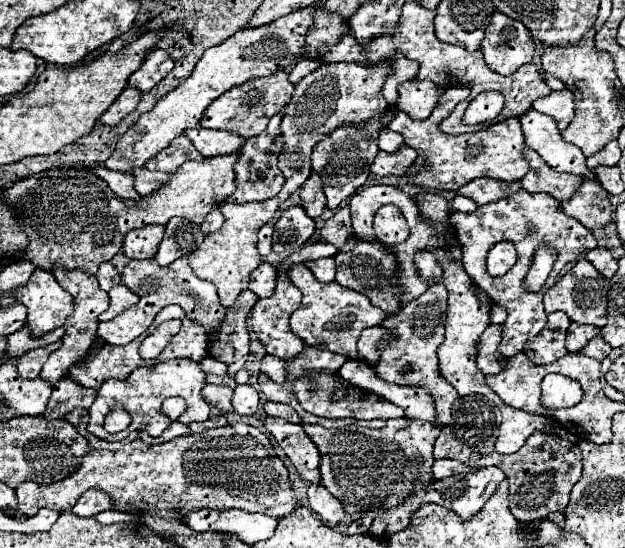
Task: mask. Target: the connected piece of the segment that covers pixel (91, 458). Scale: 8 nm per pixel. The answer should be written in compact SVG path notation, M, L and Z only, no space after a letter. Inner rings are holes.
M231 423L217 429L207 429L197 435L181 435L169 443L163 445L147 445L141 439L135 439L127 445L123 445L119 451L97 451L91 449L83 457L81 469L71 475L69 479L51 483L51 485L37 485L37 483L21 483L17 493L17 513L21 515L35 515L37 509L47 507L55 509L59 513L71 509L79 497L87 489L101 489L111 495L113 507L117 511L139 511L139 513L157 513L161 509L165 511L199 511L199 509L215 509L215 511L227 511L227 509L243 509L247 513L265 513L269 517L285 517L295 511L295 491L289 481L289 473L283 465L283 461L277 457L275 447L267 439L267 435L251 427L247 423ZM239 479L245 479L243 487L237 487L233 483L239 483Z

